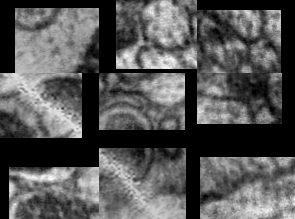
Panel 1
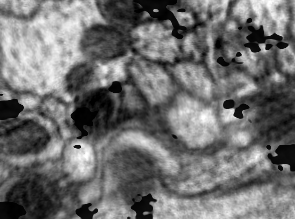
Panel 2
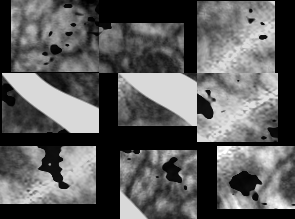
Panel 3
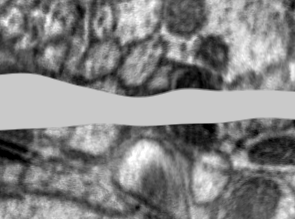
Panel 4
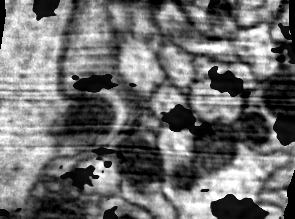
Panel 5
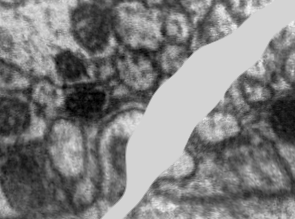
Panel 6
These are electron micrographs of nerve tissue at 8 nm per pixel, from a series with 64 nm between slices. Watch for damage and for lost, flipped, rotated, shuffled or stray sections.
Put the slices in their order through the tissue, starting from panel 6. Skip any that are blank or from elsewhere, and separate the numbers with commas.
6, 4, 2, 5, 1, 3

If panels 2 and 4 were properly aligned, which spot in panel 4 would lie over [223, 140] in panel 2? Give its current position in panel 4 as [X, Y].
[70, 151]

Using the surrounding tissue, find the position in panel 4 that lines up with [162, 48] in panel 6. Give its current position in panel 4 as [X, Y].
[114, 44]

